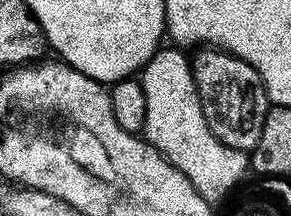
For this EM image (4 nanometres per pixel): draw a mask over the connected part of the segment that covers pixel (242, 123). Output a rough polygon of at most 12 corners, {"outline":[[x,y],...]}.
{"outline":[[228,51],[189,62],[213,137],[250,153],[269,106],[257,69]]}

